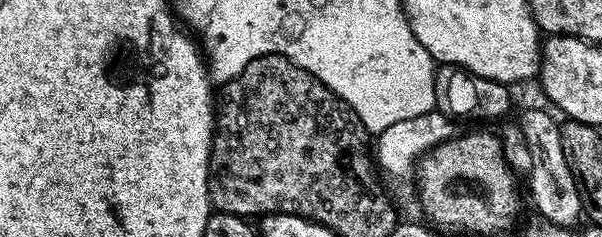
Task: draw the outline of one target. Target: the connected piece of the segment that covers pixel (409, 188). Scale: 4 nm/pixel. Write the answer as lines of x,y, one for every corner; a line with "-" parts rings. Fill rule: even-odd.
439,109
430,110
421,116
413,116
413,120
407,123
400,120
397,124
392,124
389,128
385,128
377,136
376,144
373,146
373,158
377,163
378,169
383,169
382,177
385,179
386,189
389,191
390,197
393,199
394,205
400,211
403,210
407,216
415,216
420,213
419,199
417,197
417,167
419,161
423,159
433,149
442,142
456,137
456,123
447,115
442,114
-
387,177
387,182
386,178
-
403,209
403,210
402,210

